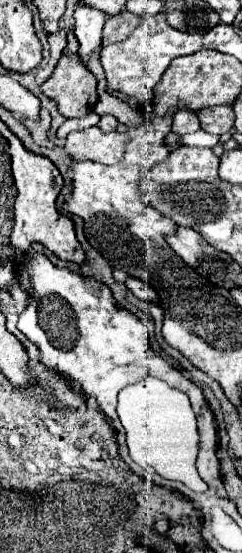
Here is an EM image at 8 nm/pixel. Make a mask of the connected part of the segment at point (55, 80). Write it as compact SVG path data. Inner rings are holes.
M72 30L68 32L68 44L60 62L40 90L56 102L58 112L64 118L80 118L92 112L98 100L96 78L88 72L88 68L84 68L84 64L80 64L80 58L76 56L76 36Z

